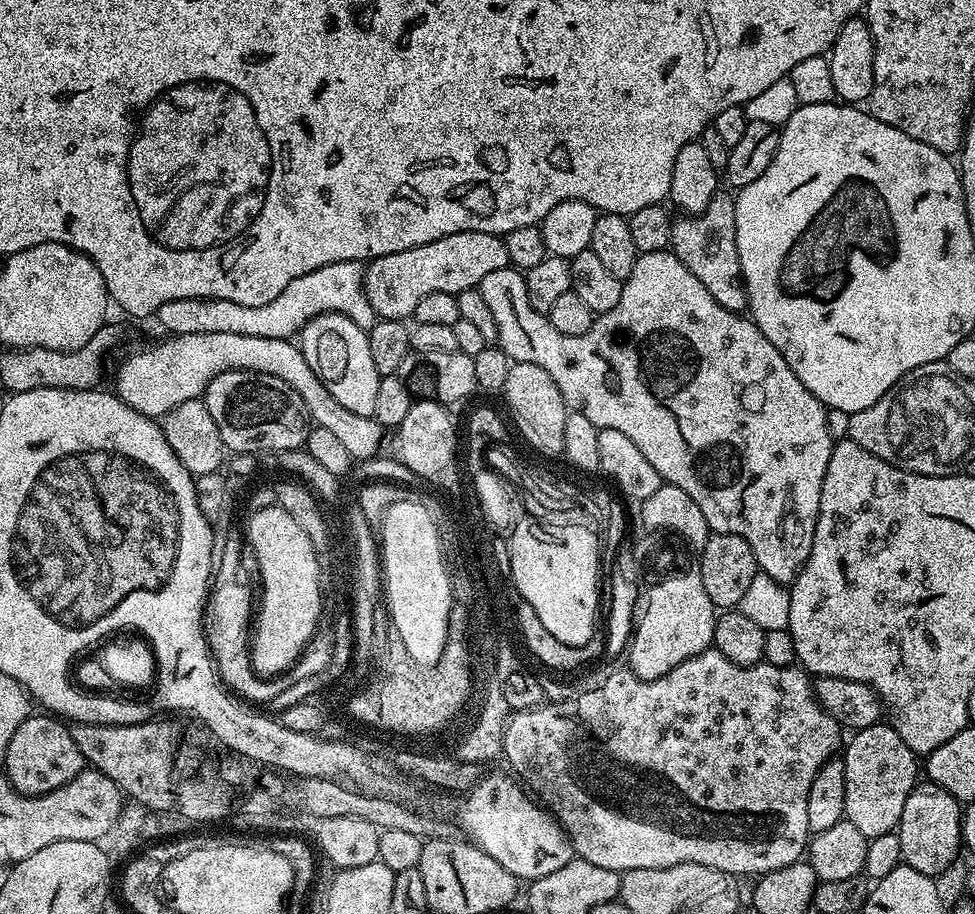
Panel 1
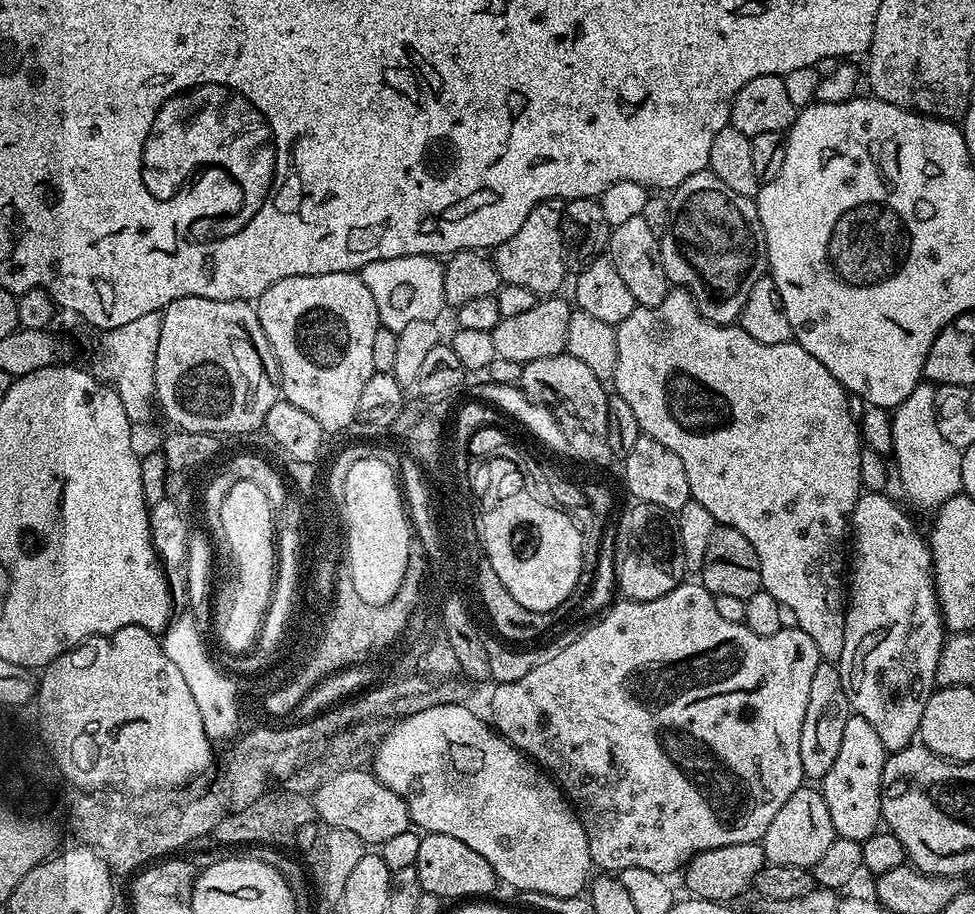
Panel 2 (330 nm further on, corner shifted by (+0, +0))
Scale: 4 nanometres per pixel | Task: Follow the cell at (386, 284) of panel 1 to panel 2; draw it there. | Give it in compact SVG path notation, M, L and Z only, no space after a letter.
M552 202L534 206L530 214L526 214L526 222L514 234L514 238L506 238L494 249L494 263L501 281L505 284L526 286L526 290L534 290L538 298L555 296L564 284L564 275L568 272L568 264L564 261L564 232L560 229L562 212Z

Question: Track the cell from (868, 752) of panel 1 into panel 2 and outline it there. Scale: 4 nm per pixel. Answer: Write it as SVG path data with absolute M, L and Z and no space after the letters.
M849 715L842 733L842 747L838 749L838 758L822 781L826 806L830 809L830 819L834 822L834 830L839 839L863 842L881 827L880 787L885 759L882 738L878 738L874 726L870 726L866 718Z

